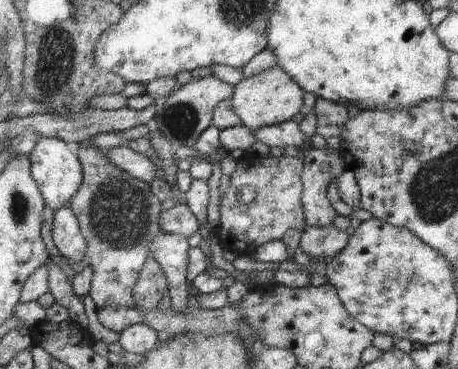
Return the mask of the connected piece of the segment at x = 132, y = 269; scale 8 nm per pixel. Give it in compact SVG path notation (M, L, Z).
M89 139L82 141L79 145L79 160L83 165L83 184L68 206L78 218L80 232L86 240L85 260L94 272L88 295L92 297L99 309L108 308L108 306L135 308L135 284L139 281L140 272L149 258L148 248L151 247L152 240L161 234L162 206L158 198L150 192L148 181L138 180L120 170L109 161L107 153L100 153L99 149L89 145Z

